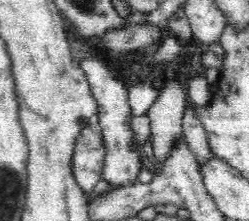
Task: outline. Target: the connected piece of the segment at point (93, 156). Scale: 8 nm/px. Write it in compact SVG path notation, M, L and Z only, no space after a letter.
M87 127L75 142L73 154L73 175L81 189L90 194L102 179L105 149L98 129Z

